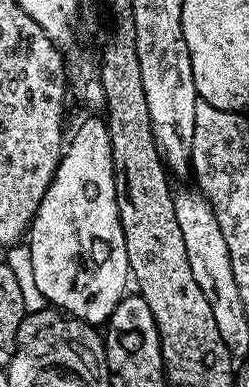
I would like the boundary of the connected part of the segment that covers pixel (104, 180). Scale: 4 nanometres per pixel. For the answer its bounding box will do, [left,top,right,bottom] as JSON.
[28,117,132,325]

